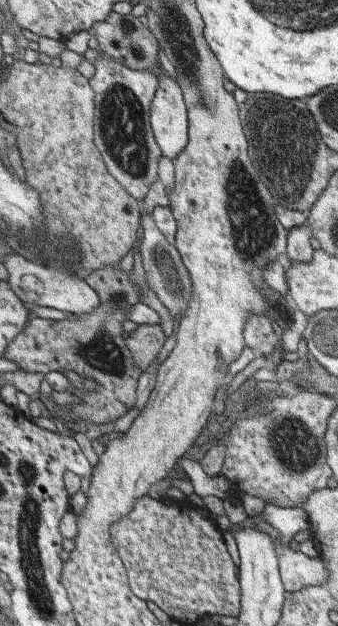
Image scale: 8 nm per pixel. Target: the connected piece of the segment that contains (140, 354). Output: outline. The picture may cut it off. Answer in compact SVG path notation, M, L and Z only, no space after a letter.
M137 324L136 328L126 337L126 345L130 348L135 366L144 371L148 363L158 355L162 341L164 337L162 337L158 324Z

